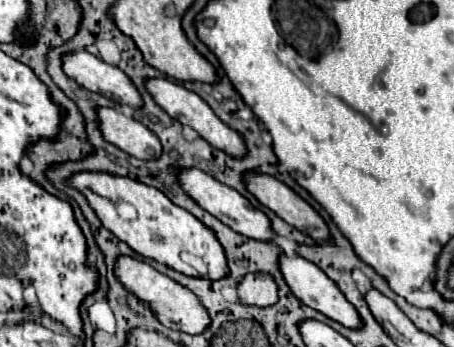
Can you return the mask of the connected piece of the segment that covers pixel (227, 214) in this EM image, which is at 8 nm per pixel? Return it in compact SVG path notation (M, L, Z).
M189 168L189 170L179 170L179 182L183 184L183 190L207 212L211 212L215 218L219 218L223 224L227 224L231 230L253 238L253 240L261 240L261 242L273 242L275 240L275 232L271 226L271 220L265 212L257 210L245 196L241 196L237 190L229 188L227 184L219 184L215 178L207 176L205 172L199 172L197 168Z

